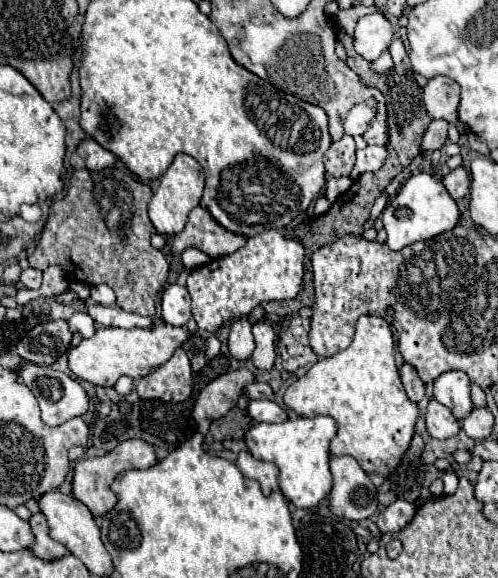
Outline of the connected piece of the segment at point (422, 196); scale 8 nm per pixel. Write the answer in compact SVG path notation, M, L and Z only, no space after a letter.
M419 172L403 184L397 198L385 208L381 220L387 230L389 248L401 250L403 246L409 246L417 240L429 240L441 232L453 230L461 220L461 212L457 208L457 202L447 194L445 186L441 184L441 180L437 180L435 174Z

